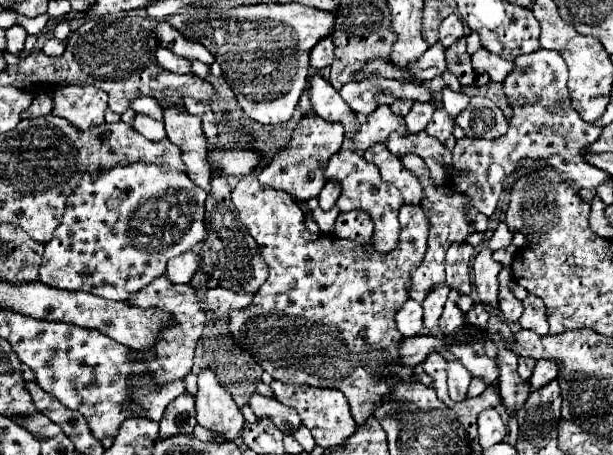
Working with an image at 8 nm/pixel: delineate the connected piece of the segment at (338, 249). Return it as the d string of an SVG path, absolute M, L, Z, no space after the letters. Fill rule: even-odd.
M255 174L243 176L239 184L233 188L233 204L239 210L239 218L255 238L263 260L269 266L269 278L253 296L249 308L241 308L231 312L231 334L235 342L253 352L253 358L267 370L275 380L285 384L307 384L321 388L339 388L349 404L351 414L357 424L365 422L369 414L373 414L375 406L381 398L393 388L391 376L401 376L403 380L411 378L411 370L401 368L397 362L395 346L387 346L387 342L397 342L401 334L395 328L395 314L409 299L407 288L411 270L415 270L427 252L427 216L419 206L401 206L399 222L401 222L401 238L399 248L381 256L371 244L357 246L349 240L339 240L333 234L311 234L305 228L305 214L293 198L275 188L265 188L257 182ZM387 270L391 270L397 280L387 288Z

